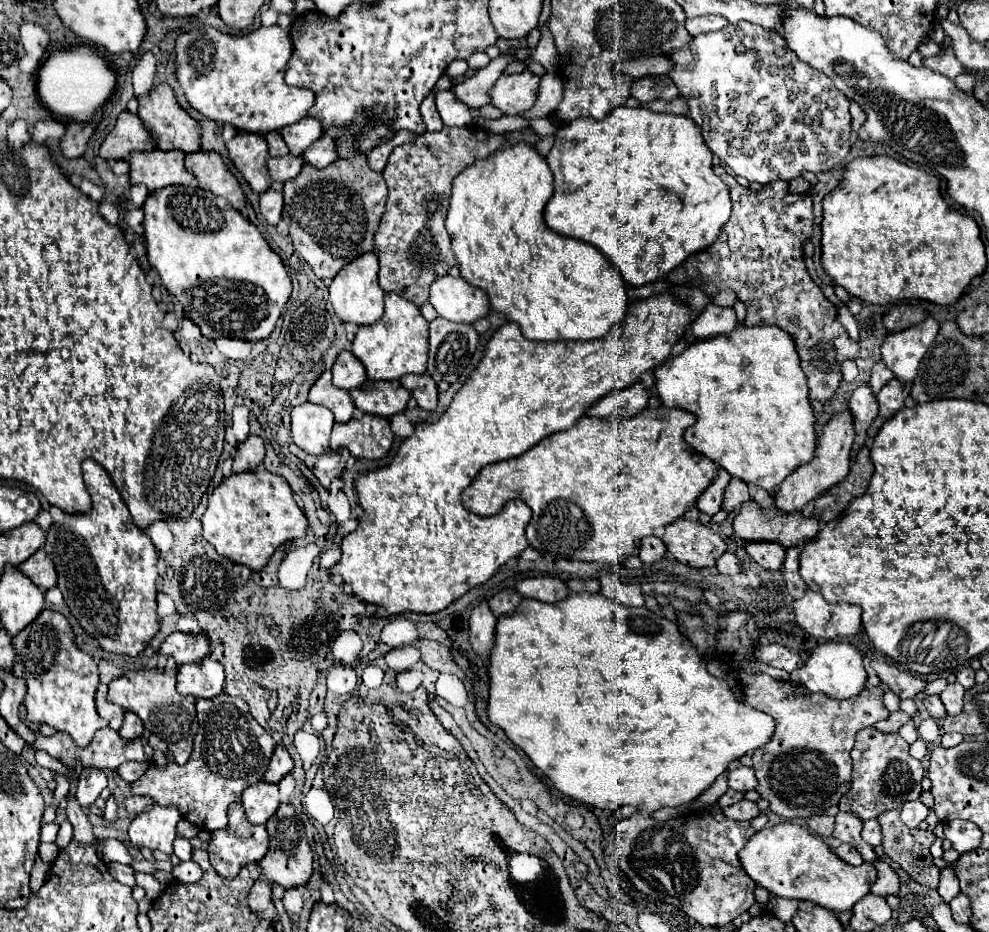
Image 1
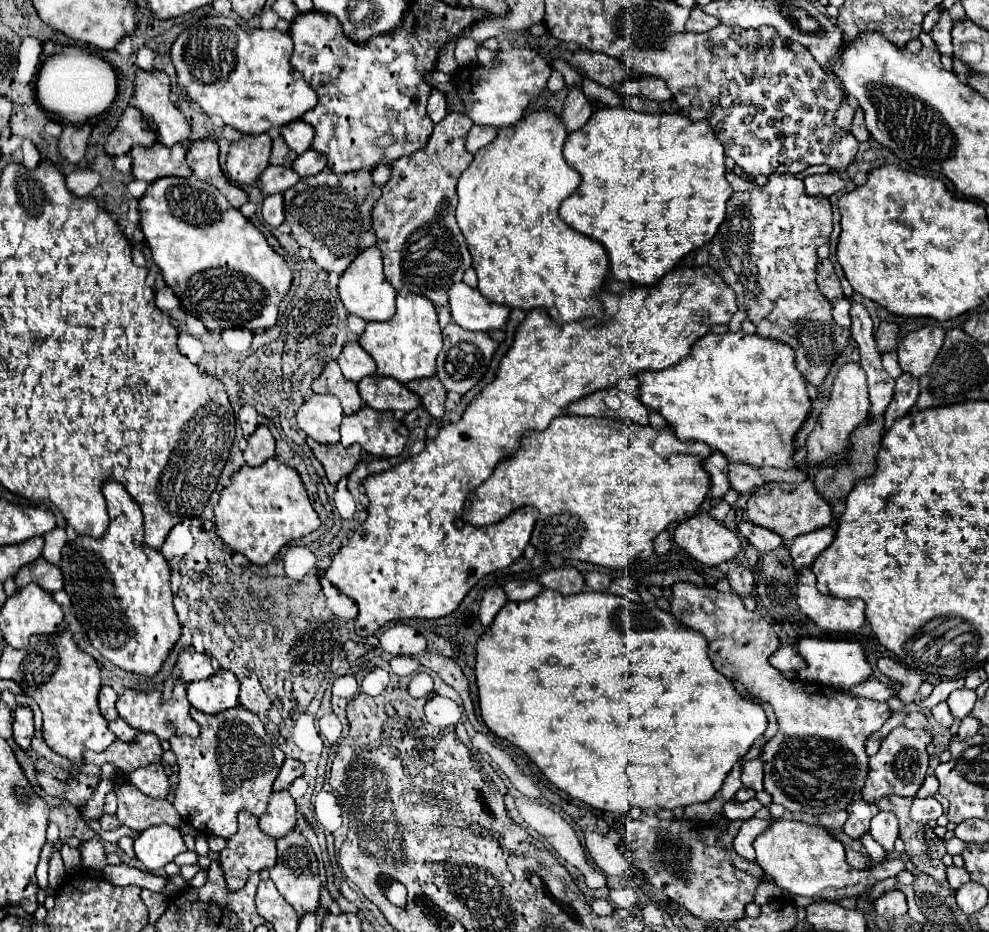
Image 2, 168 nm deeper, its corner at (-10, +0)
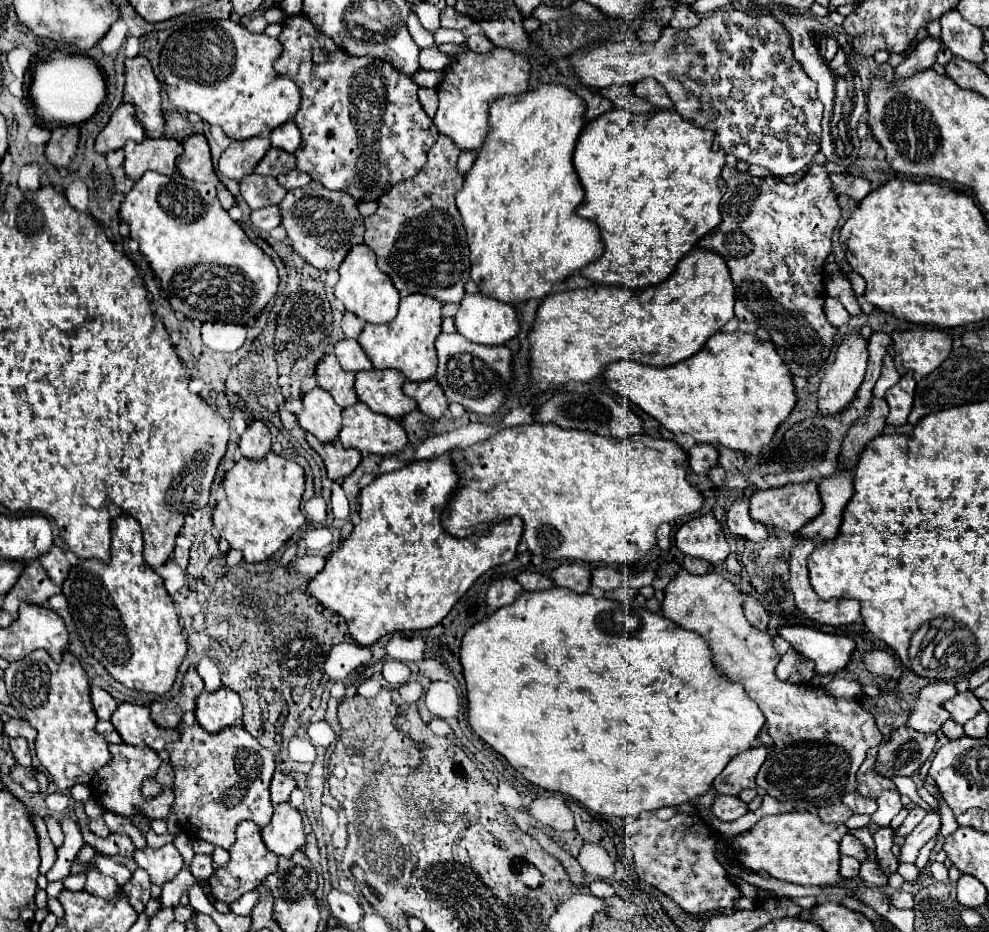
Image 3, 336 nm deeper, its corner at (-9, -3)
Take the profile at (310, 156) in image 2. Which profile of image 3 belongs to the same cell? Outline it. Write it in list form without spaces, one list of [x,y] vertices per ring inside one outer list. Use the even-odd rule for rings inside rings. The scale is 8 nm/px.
[[[293,170],[293,172],[287,172],[285,176],[277,176],[277,180],[279,180],[287,190],[293,190],[293,188],[307,186],[313,178],[307,176],[305,172],[297,172],[297,170]]]

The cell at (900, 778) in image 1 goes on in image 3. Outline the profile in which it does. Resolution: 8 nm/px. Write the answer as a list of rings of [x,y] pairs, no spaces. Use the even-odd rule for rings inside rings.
[[[909,726],[893,730],[891,738],[879,748],[875,772],[885,778],[913,776],[931,758],[937,744],[935,734],[923,734]]]

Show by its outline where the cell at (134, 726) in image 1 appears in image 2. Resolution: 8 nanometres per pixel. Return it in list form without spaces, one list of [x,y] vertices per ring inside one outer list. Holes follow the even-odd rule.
[[[114,719],[108,723],[108,727],[112,729],[112,733],[116,735],[116,739],[120,741],[134,741],[134,737],[138,735],[138,731],[134,731],[130,725],[126,725],[126,721],[122,719]]]

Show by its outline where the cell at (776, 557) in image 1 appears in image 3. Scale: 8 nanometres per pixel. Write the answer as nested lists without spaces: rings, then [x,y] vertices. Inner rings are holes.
[[[737,500],[729,508],[729,512],[727,512],[727,526],[729,526],[729,532],[731,534],[741,536],[741,538],[751,540],[751,542],[763,542],[763,540],[769,538],[767,526],[751,520],[749,506],[743,500]]]

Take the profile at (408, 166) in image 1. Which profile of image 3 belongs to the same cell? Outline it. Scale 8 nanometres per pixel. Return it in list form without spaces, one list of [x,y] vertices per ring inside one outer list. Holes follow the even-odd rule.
[[[439,134],[437,142],[427,154],[427,164],[411,180],[393,184],[379,200],[379,208],[373,216],[365,218],[365,242],[375,252],[379,268],[393,280],[401,298],[409,294],[425,294],[437,298],[441,304],[459,302],[465,294],[465,282],[469,280],[469,244],[463,228],[461,214],[455,206],[455,194],[463,186],[463,174],[457,170],[459,150],[449,136]]]

